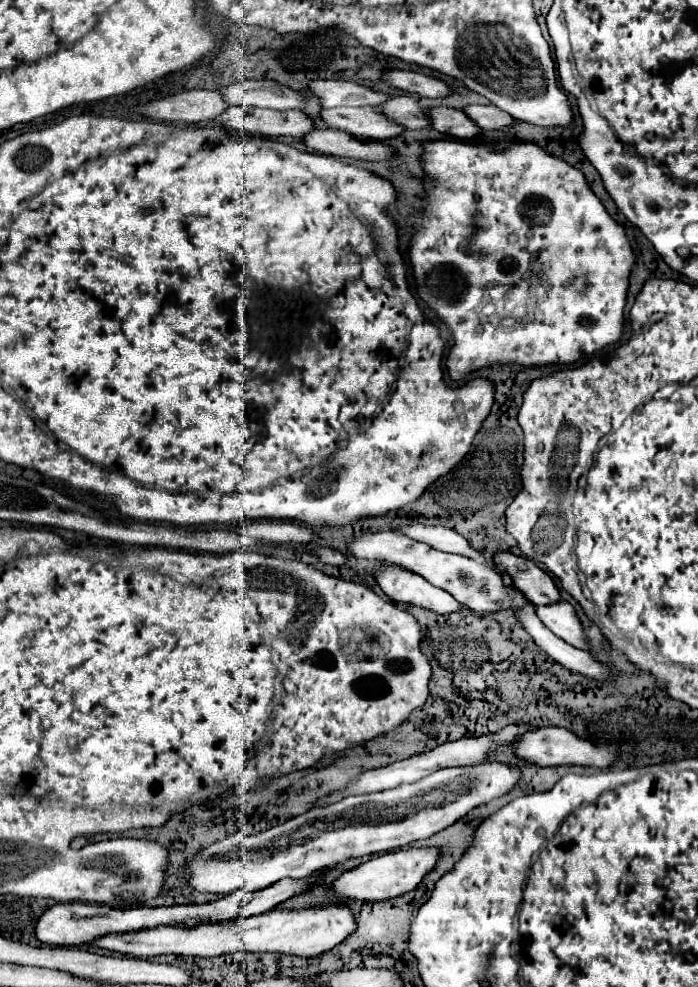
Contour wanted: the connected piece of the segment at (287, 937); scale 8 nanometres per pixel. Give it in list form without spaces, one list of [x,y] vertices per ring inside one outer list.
[[[325,903],[319,907],[309,907],[301,911],[267,911],[263,915],[255,915],[249,919],[235,919],[229,923],[205,923],[199,927],[155,927],[145,931],[131,933],[111,933],[95,941],[97,947],[127,953],[133,957],[153,957],[153,955],[191,955],[191,957],[217,957],[223,953],[235,951],[253,951],[253,953],[283,953],[283,955],[299,955],[299,957],[317,957],[325,951],[331,951],[345,937],[355,931],[357,923],[353,913],[345,903]]]

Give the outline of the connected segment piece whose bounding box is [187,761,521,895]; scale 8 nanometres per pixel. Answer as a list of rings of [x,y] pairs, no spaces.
[[[491,761],[441,769],[417,783],[381,793],[343,797],[337,803],[311,809],[263,833],[245,839],[241,833],[235,833],[199,851],[187,865],[189,883],[201,893],[227,895],[241,887],[243,891],[259,891],[285,877],[305,879],[315,871],[325,871],[349,859],[389,853],[439,833],[471,809],[509,793],[519,779],[519,769]]]

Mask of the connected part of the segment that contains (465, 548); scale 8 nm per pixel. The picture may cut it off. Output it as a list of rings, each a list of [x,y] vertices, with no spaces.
[[[415,523],[415,525],[399,525],[397,531],[407,535],[413,541],[431,545],[433,549],[447,551],[447,553],[459,553],[459,555],[465,555],[465,557],[471,557],[471,559],[483,563],[483,555],[479,551],[475,551],[467,543],[467,539],[463,539],[459,533],[455,533],[447,527],[429,527],[429,525]]]

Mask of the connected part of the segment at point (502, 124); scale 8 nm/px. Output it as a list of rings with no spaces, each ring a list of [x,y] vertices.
[[[467,105],[463,107],[463,113],[473,119],[475,125],[479,125],[481,129],[509,129],[515,119],[509,117],[505,111],[497,109],[495,105]]]

